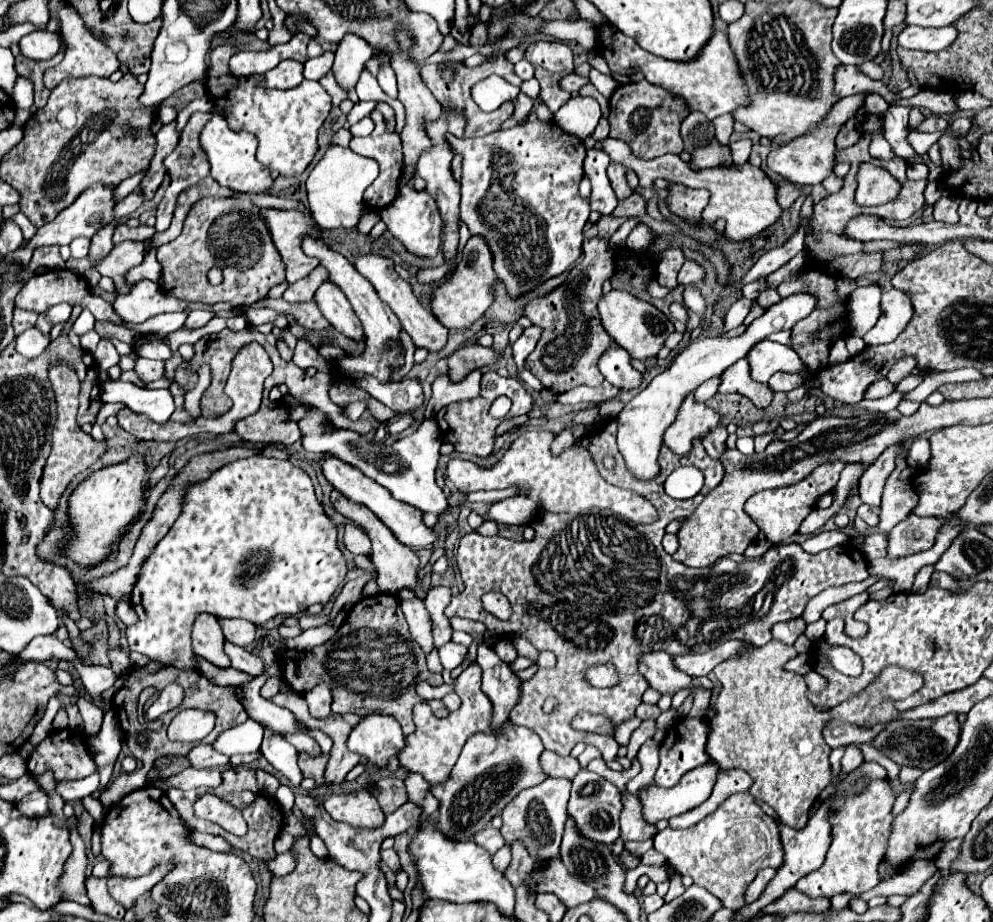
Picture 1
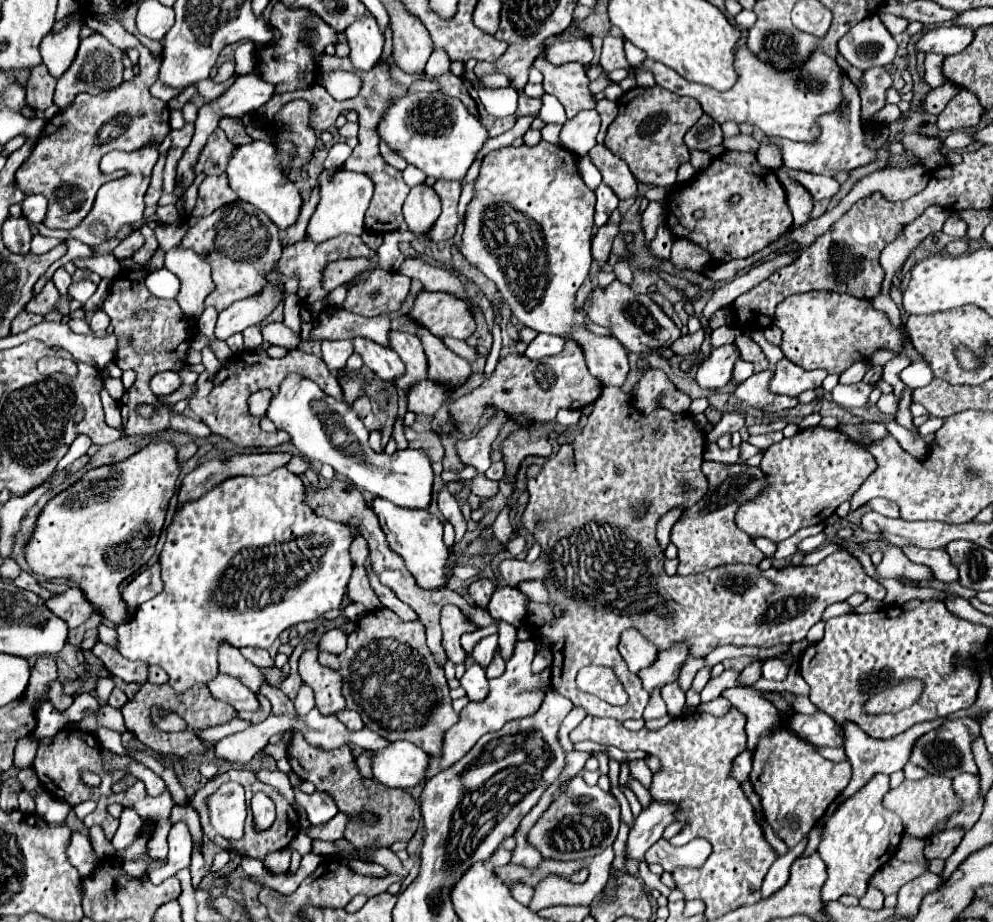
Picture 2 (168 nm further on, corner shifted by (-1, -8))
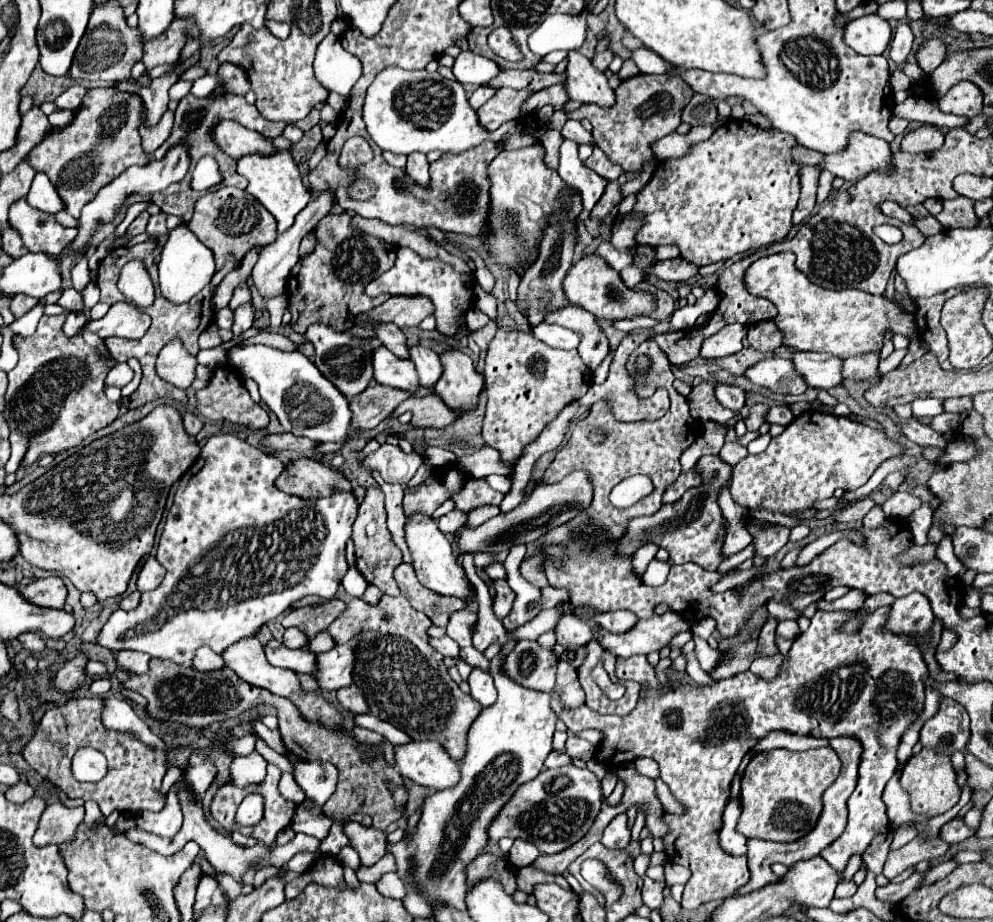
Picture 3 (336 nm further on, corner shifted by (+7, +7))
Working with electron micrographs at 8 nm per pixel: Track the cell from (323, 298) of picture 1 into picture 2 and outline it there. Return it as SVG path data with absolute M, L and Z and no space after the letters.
M354 338L352 344L354 344L354 350L362 356L364 364L380 380L384 380L388 384L394 384L396 378L404 376L404 372L406 372L404 362L400 360L400 356L396 356L394 350L384 348L380 344L374 344L372 340L366 340L366 338Z

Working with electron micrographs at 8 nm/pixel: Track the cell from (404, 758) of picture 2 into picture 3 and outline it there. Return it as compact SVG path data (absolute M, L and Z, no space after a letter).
M412 739L404 745L394 745L394 759L402 777L430 789L446 789L460 779L456 761L436 741Z

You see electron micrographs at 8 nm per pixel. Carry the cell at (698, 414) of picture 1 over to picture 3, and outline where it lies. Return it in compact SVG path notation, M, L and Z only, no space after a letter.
M734 323L720 329L716 335L706 339L700 349L700 357L706 359L718 359L718 357L730 357L742 349L742 339L746 335L748 327Z

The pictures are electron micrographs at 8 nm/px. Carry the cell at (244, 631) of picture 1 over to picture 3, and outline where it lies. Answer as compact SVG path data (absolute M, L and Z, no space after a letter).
M264 645L264 653L266 653L266 659L276 667L302 671L302 673L314 673L314 669L316 669L316 661L314 661L312 651L286 649L284 645L280 645L276 649L270 649L268 645Z

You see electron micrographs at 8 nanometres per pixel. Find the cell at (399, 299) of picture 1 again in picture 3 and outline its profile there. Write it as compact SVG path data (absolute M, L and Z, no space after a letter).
M448 349L440 353L440 363L444 371L434 385L434 393L456 411L474 409L484 387L484 379L474 369L472 359L458 349Z

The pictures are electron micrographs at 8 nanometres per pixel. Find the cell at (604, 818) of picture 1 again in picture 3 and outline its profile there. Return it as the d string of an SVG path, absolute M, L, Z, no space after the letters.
M576 765L544 769L528 785L522 785L518 793L504 805L500 817L490 827L490 841L502 837L524 839L540 849L540 853L558 853L568 845L580 841L592 823L596 821L602 807L602 783L588 771Z

